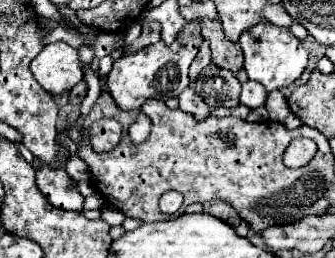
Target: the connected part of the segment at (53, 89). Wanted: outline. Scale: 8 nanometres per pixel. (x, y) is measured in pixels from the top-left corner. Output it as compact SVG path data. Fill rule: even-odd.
M65 42L47 44L31 62L31 72L35 80L53 96L69 92L83 80L77 50Z

